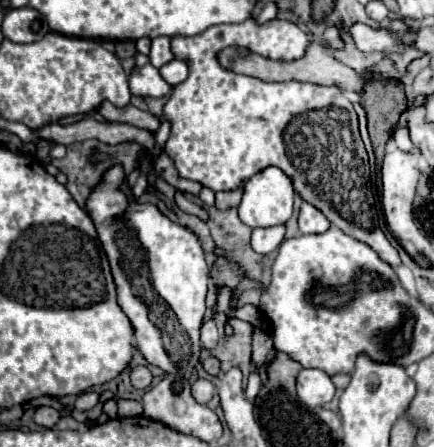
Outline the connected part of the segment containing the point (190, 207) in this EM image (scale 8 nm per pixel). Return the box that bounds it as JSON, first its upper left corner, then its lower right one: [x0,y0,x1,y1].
[176,193,202,215]

